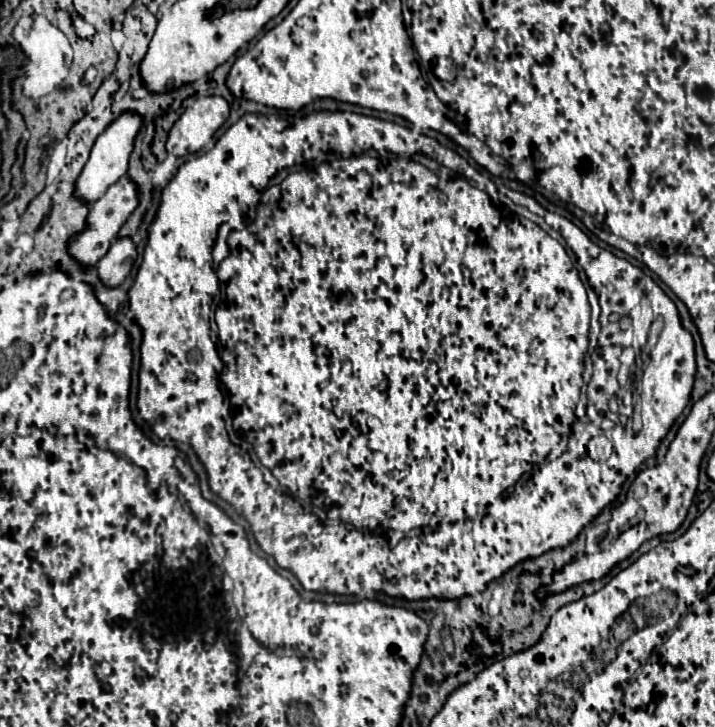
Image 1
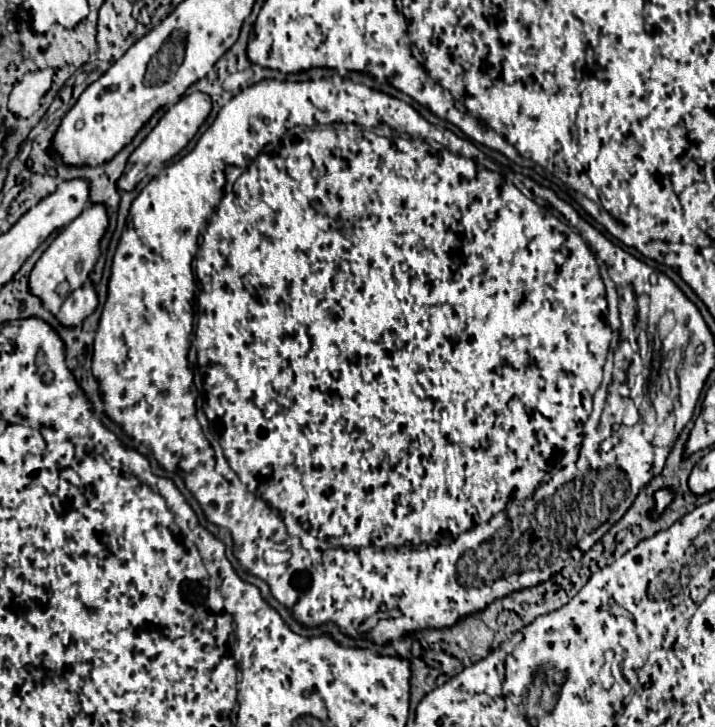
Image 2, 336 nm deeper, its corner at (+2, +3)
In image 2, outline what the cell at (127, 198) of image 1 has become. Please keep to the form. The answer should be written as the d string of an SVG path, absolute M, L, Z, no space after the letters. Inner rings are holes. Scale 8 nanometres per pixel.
M89 204L79 214L79 218L75 218L71 224L67 224L63 228L63 232L51 242L51 246L43 252L43 256L33 266L33 270L29 274L29 292L33 296L37 296L49 312L57 314L65 296L71 294L73 290L81 288L87 282L89 272L93 270L93 266L99 258L99 240L103 238L107 224L109 224L109 220L107 220L105 206Z

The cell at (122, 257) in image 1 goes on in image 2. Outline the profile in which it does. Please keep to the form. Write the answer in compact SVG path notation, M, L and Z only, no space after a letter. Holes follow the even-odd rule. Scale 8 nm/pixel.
M91 282L83 284L79 290L71 292L69 298L63 302L61 310L57 312L57 320L61 326L75 328L81 326L81 322L93 314L97 308L97 294Z

